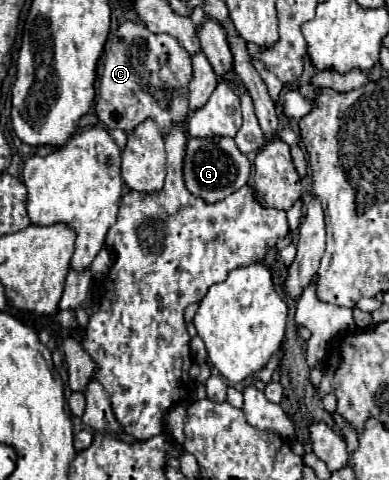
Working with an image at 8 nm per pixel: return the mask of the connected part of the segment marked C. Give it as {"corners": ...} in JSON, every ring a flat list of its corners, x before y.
{"corners":[[126,21,104,45,104,55,98,69,96,115,110,129,122,129,126,135,134,133,134,125,154,119,162,137,170,135,174,125,184,127,190,115,188,85,192,81,192,55,162,33,150,33,142,23]]}

